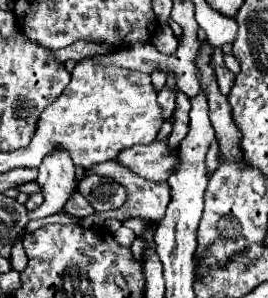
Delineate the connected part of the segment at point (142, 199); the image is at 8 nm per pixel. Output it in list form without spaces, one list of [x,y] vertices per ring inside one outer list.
[[[100,163],[98,167],[94,167],[94,171],[84,171],[84,177],[90,173],[98,173],[102,177],[110,177],[116,179],[118,183],[122,183],[128,189],[128,201],[124,207],[120,207],[118,211],[122,211],[124,219],[128,217],[140,217],[140,219],[162,219],[166,205],[170,201],[170,187],[166,181],[162,183],[154,183],[150,179],[138,177],[136,173],[132,173],[130,169],[118,165],[118,163]]]

